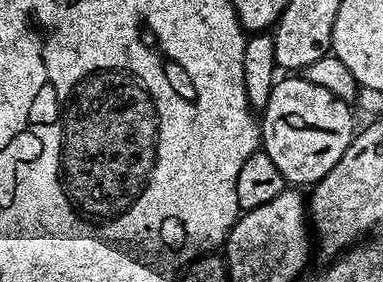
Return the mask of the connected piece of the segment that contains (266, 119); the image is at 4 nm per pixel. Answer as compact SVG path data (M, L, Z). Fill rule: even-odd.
M301 75L276 80L269 103L261 110L261 149L273 159L284 182L295 187L314 186L345 155L357 132L352 106L337 99L325 87L309 83Z

